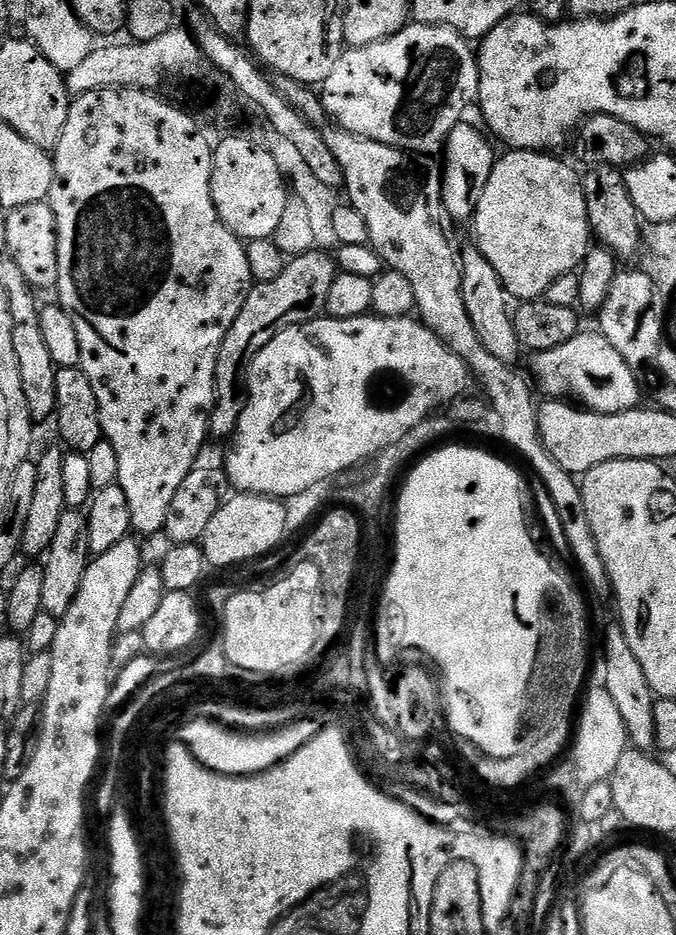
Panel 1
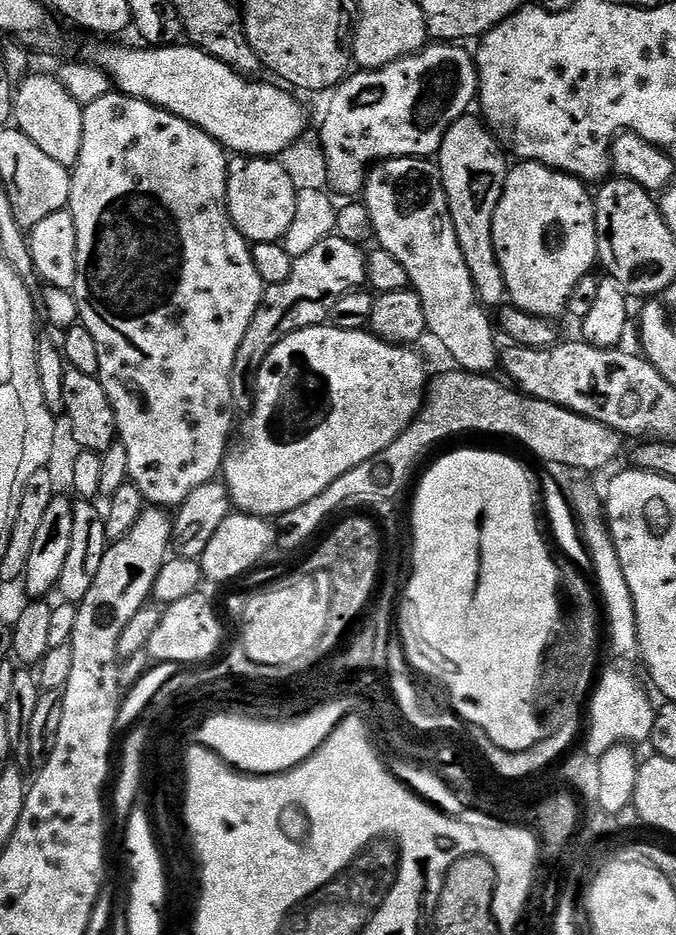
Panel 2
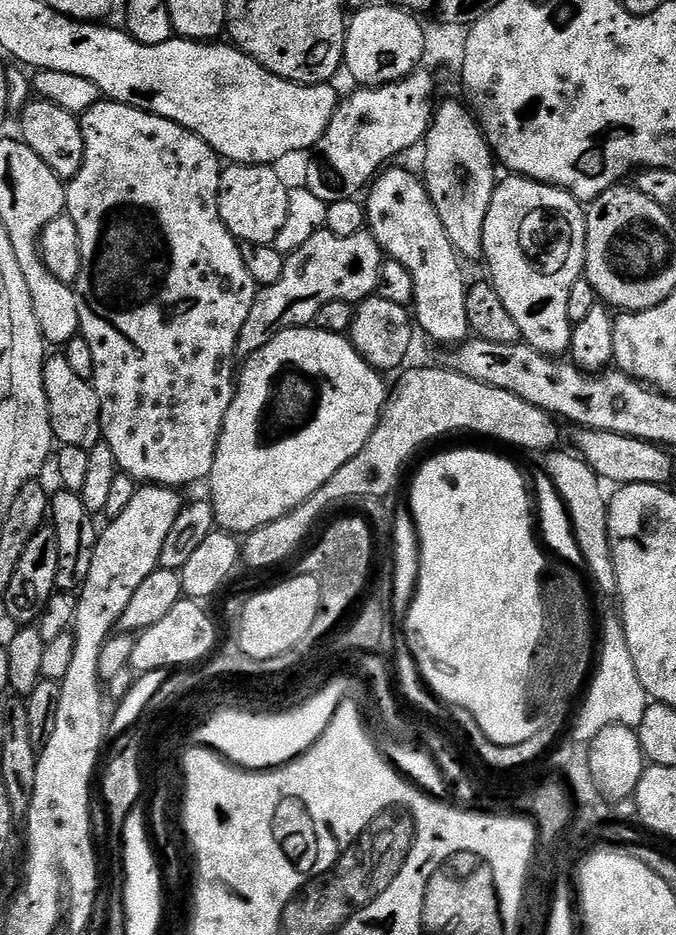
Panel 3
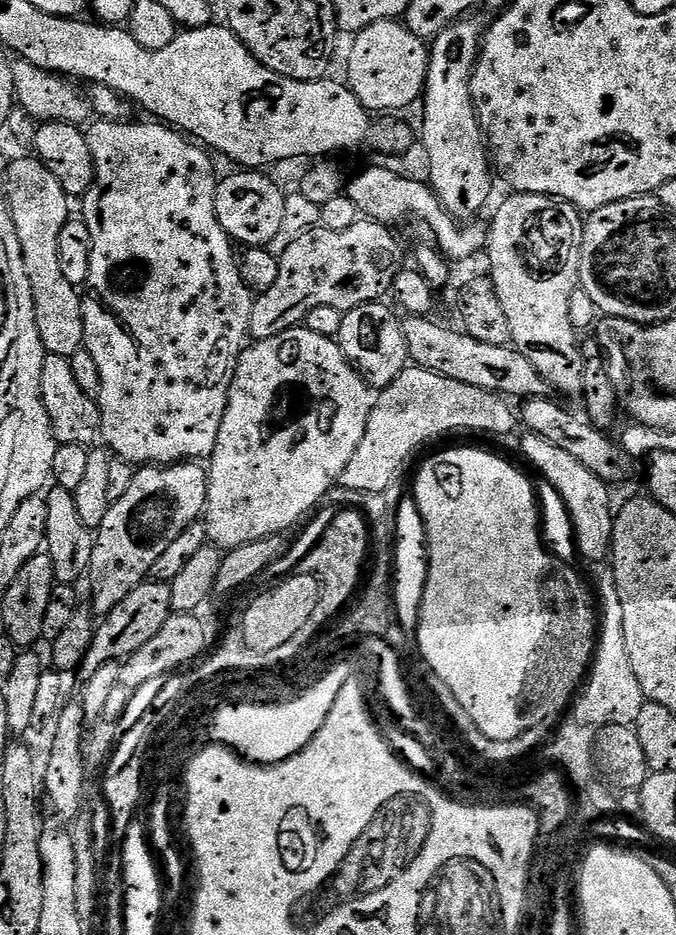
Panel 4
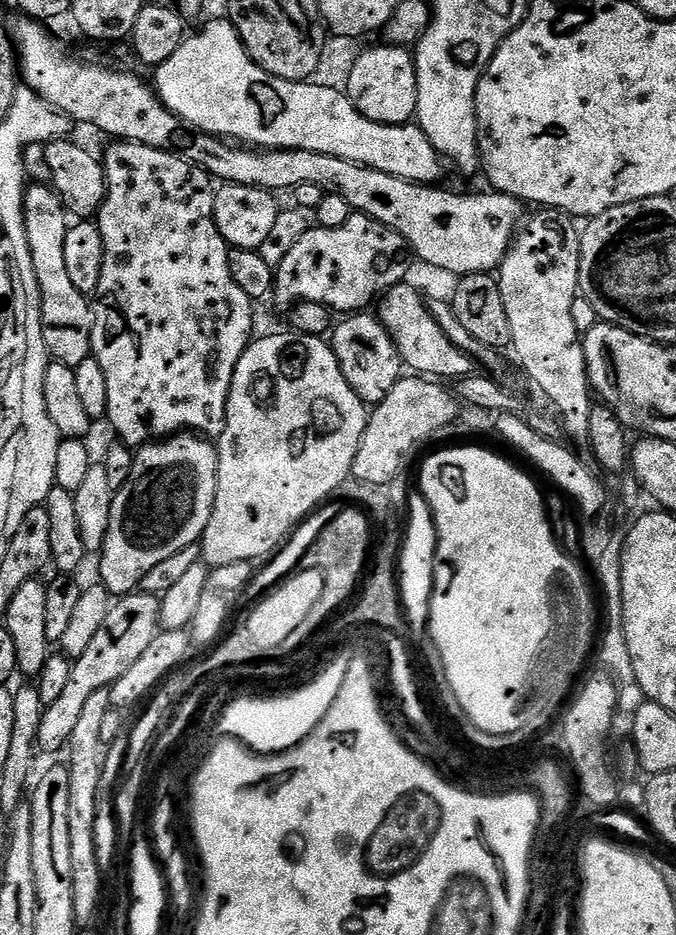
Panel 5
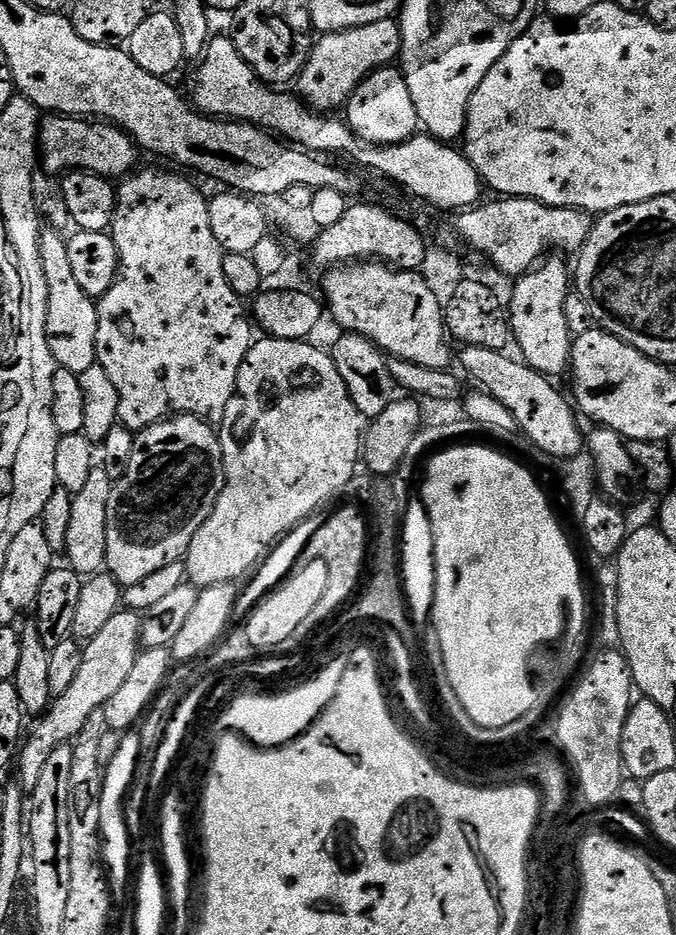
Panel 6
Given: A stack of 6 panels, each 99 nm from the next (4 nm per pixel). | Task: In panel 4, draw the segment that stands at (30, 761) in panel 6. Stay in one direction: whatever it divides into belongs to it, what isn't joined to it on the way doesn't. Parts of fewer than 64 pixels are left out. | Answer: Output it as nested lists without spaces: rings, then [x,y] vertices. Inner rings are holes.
[[[145,582],[130,590],[130,594],[126,594],[126,598],[122,598],[122,602],[118,602],[118,606],[114,606],[114,610],[106,613],[97,623],[96,633],[90,642],[90,650],[86,650],[86,658],[78,669],[79,679],[81,681],[90,679],[94,670],[98,670],[98,666],[106,666],[106,662],[111,660],[117,662],[127,660],[130,654],[146,646],[146,642],[150,642],[150,638],[154,638],[158,630],[162,630],[162,626],[171,615],[173,615],[171,583]]]

